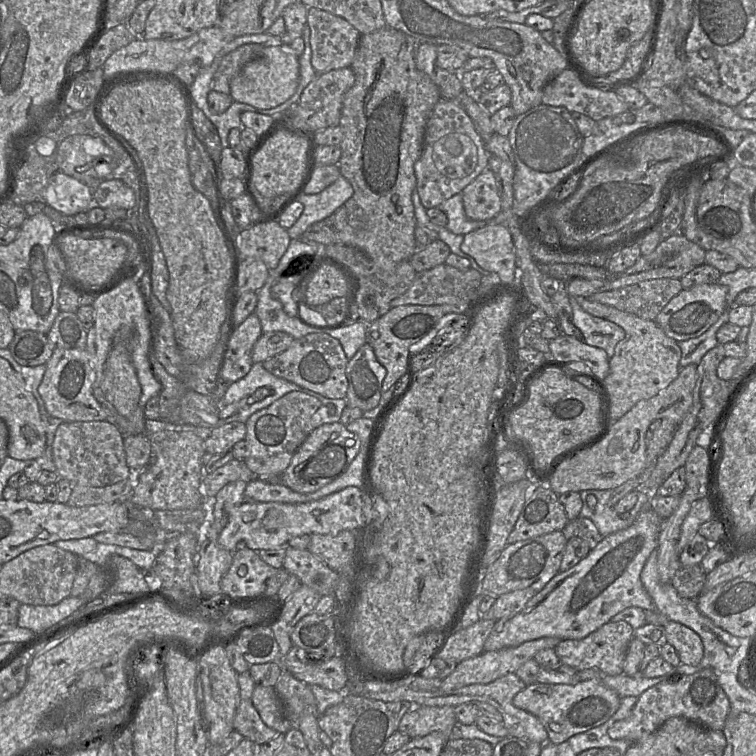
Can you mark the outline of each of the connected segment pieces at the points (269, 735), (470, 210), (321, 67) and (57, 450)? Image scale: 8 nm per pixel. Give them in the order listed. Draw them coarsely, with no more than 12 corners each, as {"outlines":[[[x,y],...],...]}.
{"outlines":[[[250,699],[240,700],[234,730],[259,745],[279,732],[262,721]],[[484,169],[461,193],[465,214],[491,220],[501,211],[496,179]],[[307,7],[317,74],[350,67],[361,37],[344,18]],[[109,421],[63,422],[52,444],[59,478],[100,488],[128,479]]]}

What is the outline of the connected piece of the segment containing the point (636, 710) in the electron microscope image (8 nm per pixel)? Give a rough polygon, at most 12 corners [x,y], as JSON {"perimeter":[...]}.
{"perimeter":[[711,668],[644,691],[607,731],[630,745],[683,717],[723,730],[730,701]]}

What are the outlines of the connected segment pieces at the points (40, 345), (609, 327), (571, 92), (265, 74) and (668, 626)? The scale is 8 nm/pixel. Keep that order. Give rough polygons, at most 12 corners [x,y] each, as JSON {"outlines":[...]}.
{"outlines":[[[16,331],[8,349],[18,364],[46,364],[55,348],[47,334]],[[570,297],[573,324],[583,342],[607,357],[625,337],[624,329],[582,309]],[[568,67],[542,103],[594,121],[631,110],[616,92],[585,86]],[[264,47],[230,79],[233,101],[275,108],[295,93],[299,58]],[[667,621],[667,643],[682,664],[697,666],[704,655],[700,636]]]}

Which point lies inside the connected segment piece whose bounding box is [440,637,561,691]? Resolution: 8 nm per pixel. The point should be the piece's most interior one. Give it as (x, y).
(488, 666)

